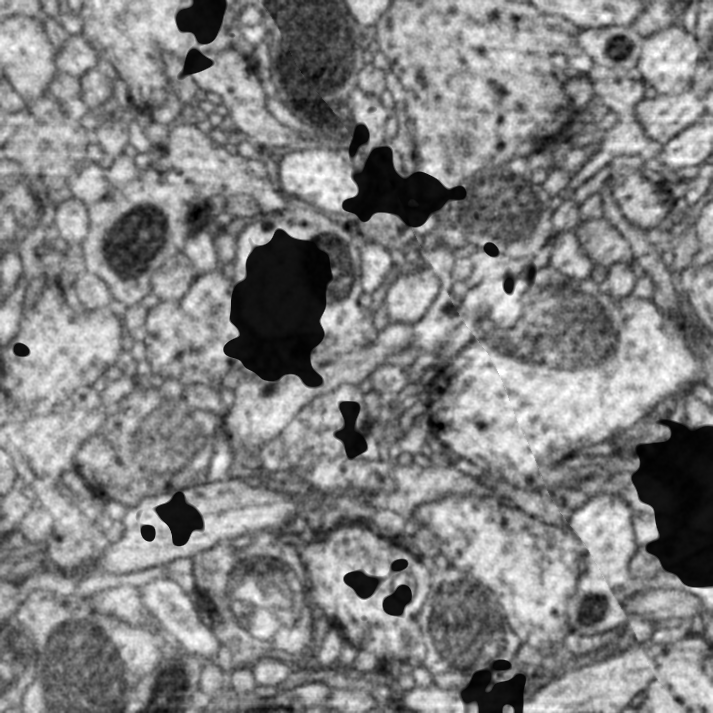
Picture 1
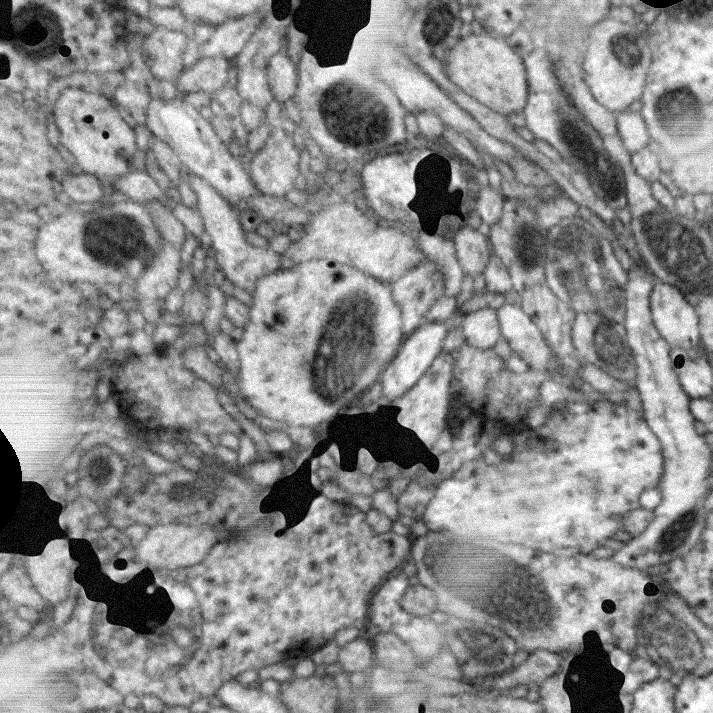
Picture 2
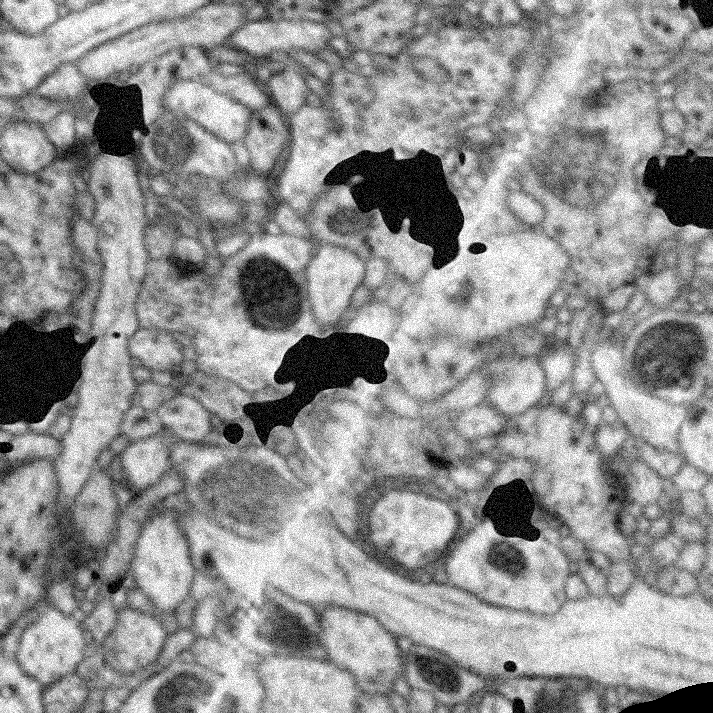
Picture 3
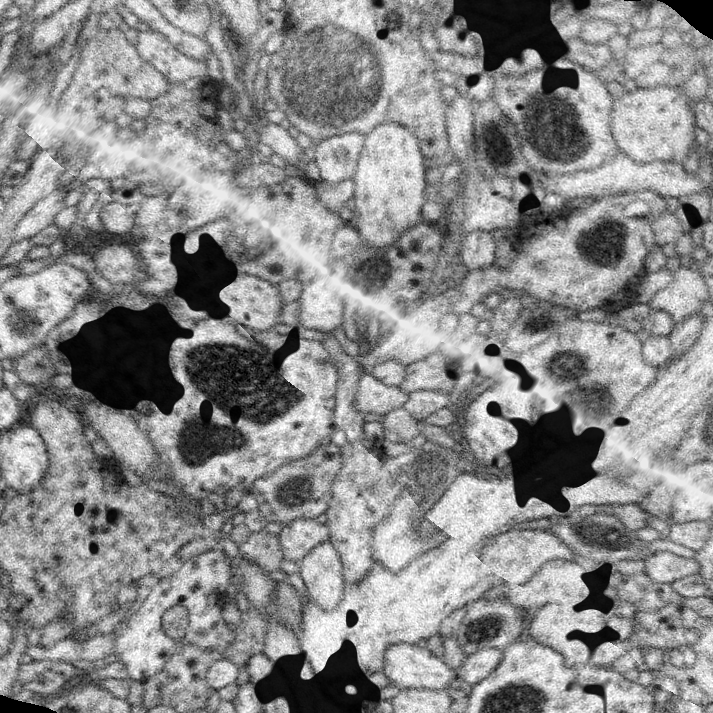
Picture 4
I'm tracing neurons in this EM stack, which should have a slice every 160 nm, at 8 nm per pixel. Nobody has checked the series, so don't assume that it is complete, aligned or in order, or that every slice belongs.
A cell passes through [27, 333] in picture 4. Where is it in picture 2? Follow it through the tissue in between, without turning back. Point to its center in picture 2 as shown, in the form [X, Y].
[419, 631]

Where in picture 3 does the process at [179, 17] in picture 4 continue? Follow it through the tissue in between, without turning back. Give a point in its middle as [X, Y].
[496, 9]

